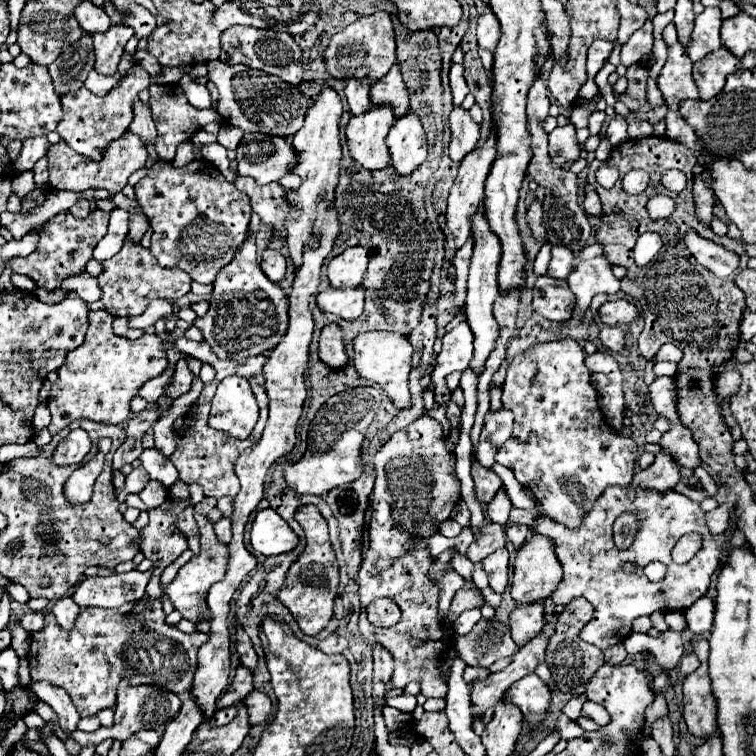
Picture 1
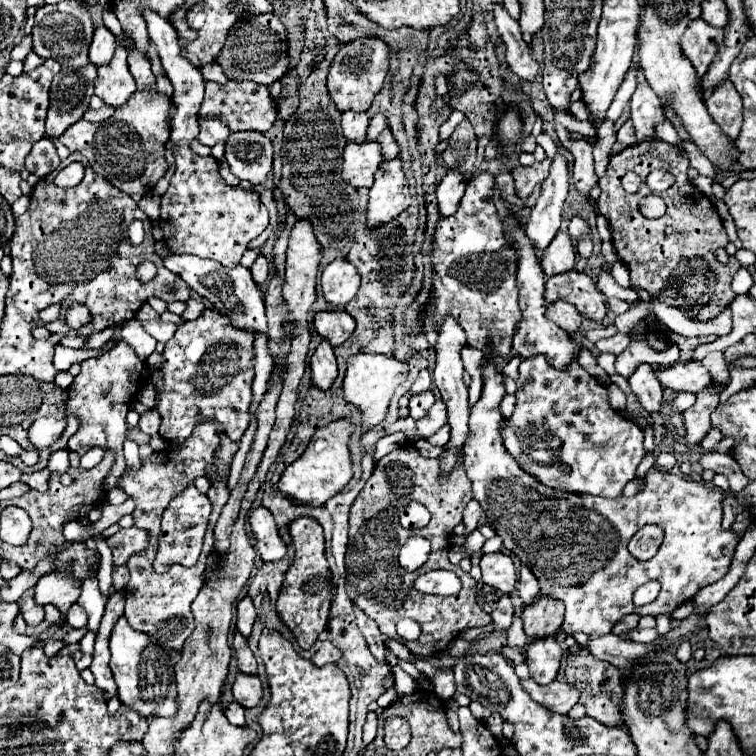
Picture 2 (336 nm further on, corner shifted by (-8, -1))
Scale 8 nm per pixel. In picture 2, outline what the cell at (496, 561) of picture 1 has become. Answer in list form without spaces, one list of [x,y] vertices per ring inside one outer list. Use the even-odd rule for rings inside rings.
[[[487,553],[481,557],[481,571],[483,571],[483,585],[497,589],[499,593],[513,593],[517,589],[517,571],[513,559],[505,553]]]

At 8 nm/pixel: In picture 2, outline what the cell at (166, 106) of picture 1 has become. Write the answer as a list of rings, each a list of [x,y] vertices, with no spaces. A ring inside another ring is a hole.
[[[205,81],[205,99],[199,117],[217,117],[229,125],[231,131],[269,131],[277,119],[277,109],[271,105],[271,95],[265,85],[253,81],[229,81],[227,85]]]

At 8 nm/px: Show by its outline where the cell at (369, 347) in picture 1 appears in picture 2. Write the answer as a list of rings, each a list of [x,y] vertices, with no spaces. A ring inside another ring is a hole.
[[[359,353],[347,359],[343,397],[345,401],[357,405],[363,411],[363,427],[373,429],[385,419],[393,391],[405,379],[407,379],[407,363],[397,361],[395,357],[389,357],[389,355],[381,355],[381,353]]]

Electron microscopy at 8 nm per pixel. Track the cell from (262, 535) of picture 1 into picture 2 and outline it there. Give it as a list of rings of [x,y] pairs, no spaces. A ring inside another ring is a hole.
[[[257,507],[257,509],[253,509],[249,521],[251,521],[253,537],[257,541],[255,547],[257,547],[259,555],[263,557],[263,561],[283,559],[287,555],[287,545],[279,535],[273,513],[269,513],[269,509],[265,509],[265,507]]]

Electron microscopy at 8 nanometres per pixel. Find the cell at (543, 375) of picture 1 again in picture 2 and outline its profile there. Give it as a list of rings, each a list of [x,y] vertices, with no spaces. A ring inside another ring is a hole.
[[[537,355],[521,361],[515,397],[517,409],[503,427],[503,441],[523,471],[537,477],[543,485],[561,491],[591,493],[607,499],[623,495],[623,487],[635,477],[637,465],[647,451],[643,447],[643,429],[609,405],[605,385],[591,377],[577,361],[571,361],[565,369],[555,369],[545,355]]]

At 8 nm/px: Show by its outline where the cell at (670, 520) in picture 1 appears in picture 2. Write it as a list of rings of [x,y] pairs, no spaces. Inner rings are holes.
[[[489,345],[483,351],[481,359],[481,373],[483,373],[483,393],[481,399],[471,407],[469,415],[469,441],[465,441],[463,457],[465,457],[465,469],[467,477],[473,483],[473,497],[481,503],[485,509],[485,517],[489,525],[497,531],[497,535],[503,539],[505,547],[511,549],[521,563],[531,567],[533,575],[541,583],[541,593],[561,599],[565,603],[565,621],[563,631],[565,633],[585,633],[589,637],[603,637],[609,635],[615,623],[629,615],[651,615],[657,617],[661,613],[673,613],[679,605],[683,605],[687,599],[693,599],[693,595],[715,581],[719,581],[731,563],[733,551],[739,543],[739,537],[733,529],[721,527],[721,489],[709,487],[703,479],[695,481],[691,477],[675,475],[671,471],[657,471],[649,469],[645,475],[645,487],[633,495],[633,497],[619,497],[619,499],[605,499],[597,495],[577,495],[567,491],[555,491],[539,483],[533,475],[525,473],[513,457],[509,457],[509,451],[505,449],[501,441],[501,429],[505,425],[505,419],[501,415],[499,403],[507,395],[503,385],[503,375],[495,367],[495,357]],[[647,523],[655,523],[663,529],[663,551],[657,551],[657,555],[649,561],[633,559],[633,555],[627,551],[629,539]],[[647,581],[659,581],[661,591],[657,599],[649,605],[635,607],[633,605],[633,593],[639,585]]]

